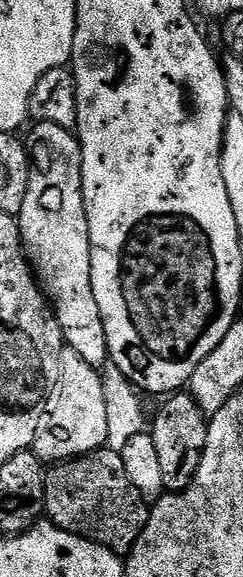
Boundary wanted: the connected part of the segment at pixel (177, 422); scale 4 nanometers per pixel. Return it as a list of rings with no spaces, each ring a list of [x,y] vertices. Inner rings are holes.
[[[173,393],[163,400],[156,411],[156,420],[151,420],[150,433],[158,449],[159,463],[162,468],[162,481],[165,492],[185,491],[198,473],[198,465],[206,449],[208,419],[204,411],[187,393]]]

